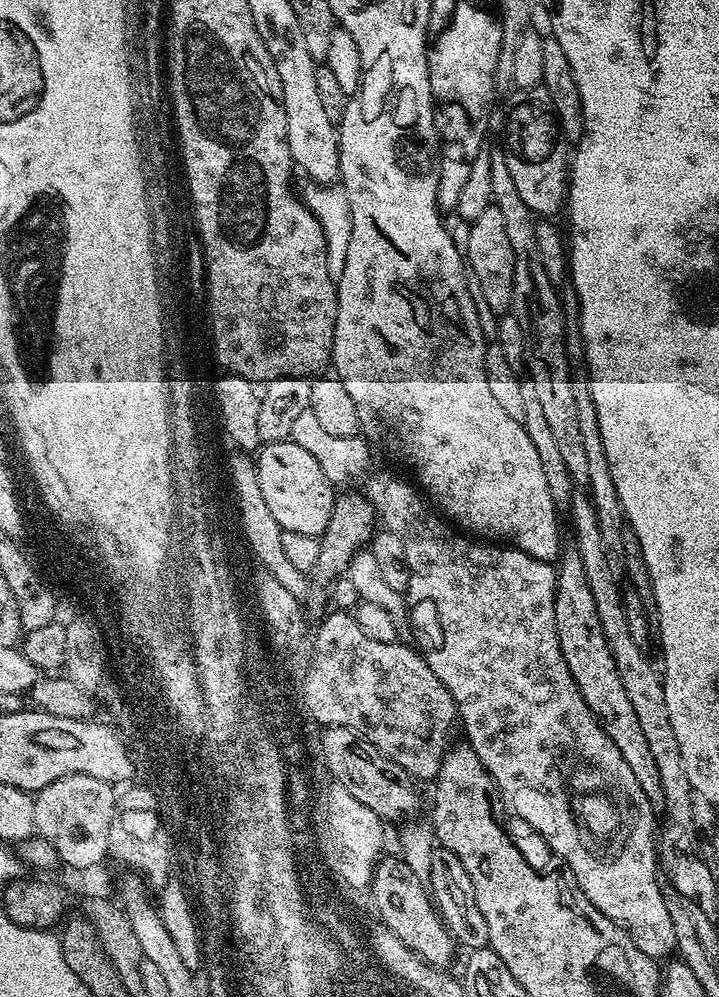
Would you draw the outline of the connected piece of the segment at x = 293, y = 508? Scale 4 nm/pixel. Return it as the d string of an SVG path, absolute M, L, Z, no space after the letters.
M289 438L273 444L264 444L259 449L254 463L258 486L262 486L262 498L266 498L266 506L270 506L278 526L285 532L320 537L330 522L337 493L326 474L322 474L318 461Z

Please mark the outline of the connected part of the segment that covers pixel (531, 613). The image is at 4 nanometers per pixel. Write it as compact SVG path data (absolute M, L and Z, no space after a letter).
M369 475L366 480L366 485L368 484L366 498L376 509L379 523L387 531L398 534L398 538L402 538L402 547L406 549L406 566L410 566L410 586L407 595L412 600L413 598L424 600L423 602L432 605L440 616L443 640L439 647L432 652L434 653L433 656L427 657L428 665L430 670L434 670L434 674L438 674L438 682L442 682L442 686L446 686L446 690L450 690L456 703L459 723L462 728L464 724L464 732L468 735L467 747L472 748L474 754L478 754L482 766L486 766L486 770L492 775L492 783L498 793L499 803L505 809L508 807L518 819L525 820L548 843L549 850L554 855L561 856L561 858L556 858L563 861L566 867L572 871L572 877L576 879L578 886L586 894L589 902L606 918L610 918L615 924L620 925L628 933L634 946L638 946L638 950L642 950L642 954L646 954L651 960L657 962L663 961L663 956L669 955L668 957L671 957L676 951L674 925L670 922L670 914L666 910L666 902L662 898L661 877L656 876L658 816L652 803L646 798L646 794L642 794L642 786L638 786L634 774L630 771L630 766L626 766L622 754L618 754L618 746L614 746L614 742L610 742L610 738L602 730L602 726L598 726L594 714L590 714L586 702L582 702L582 694L578 690L578 686L574 686L574 678L570 678L570 670L566 670L566 658L562 658L562 646L558 642L558 630L554 622L557 569L549 561L530 558L530 554L511 546L501 546L496 542L477 542L464 534L456 536L457 529L451 523L445 522L435 511L432 511L433 513L424 512L426 500L421 489L415 483L409 482L407 484L400 476L371 476Z

